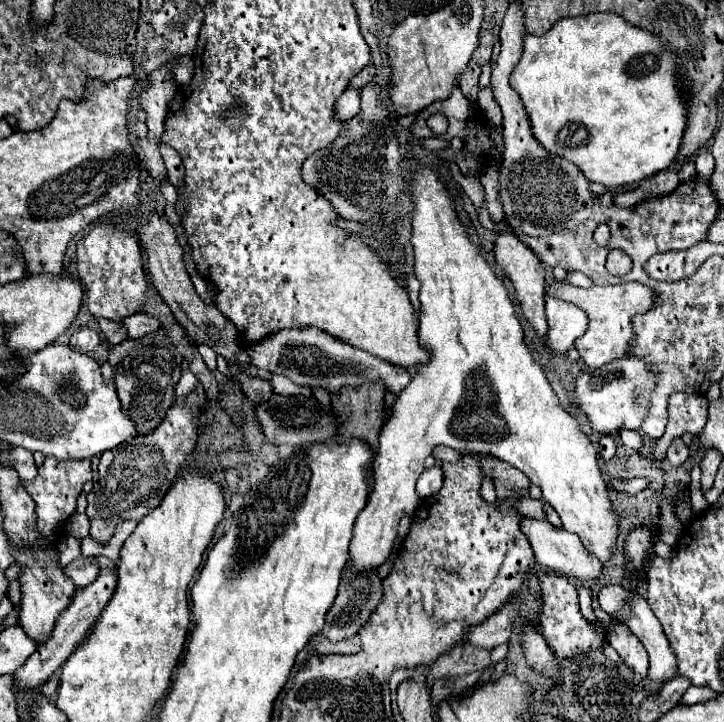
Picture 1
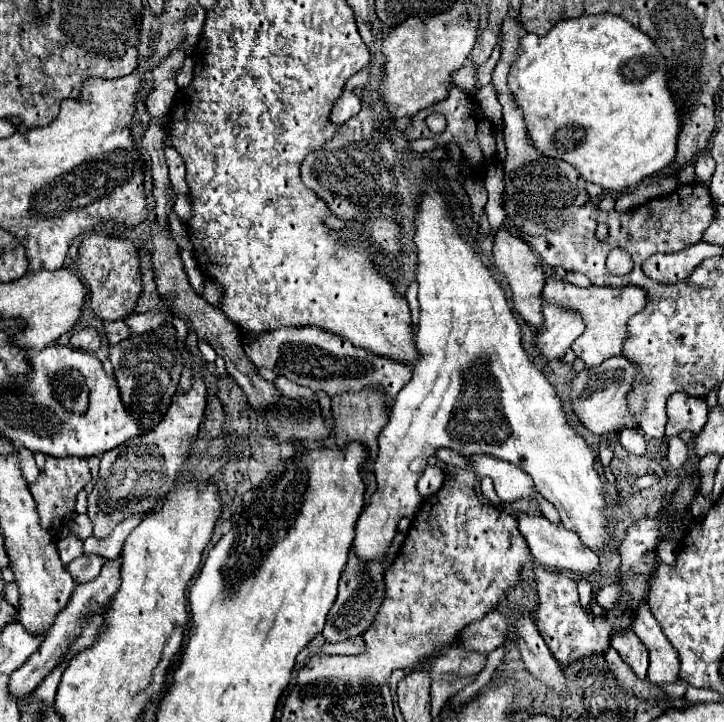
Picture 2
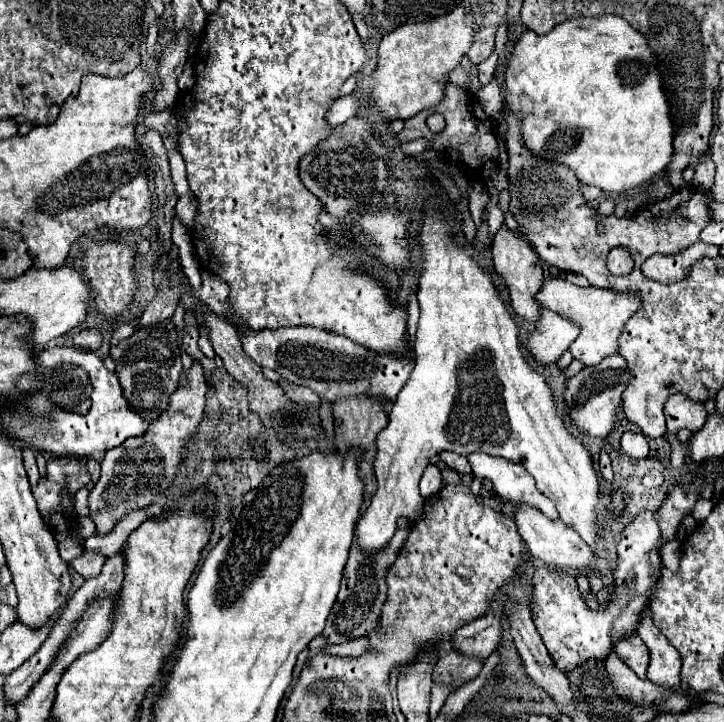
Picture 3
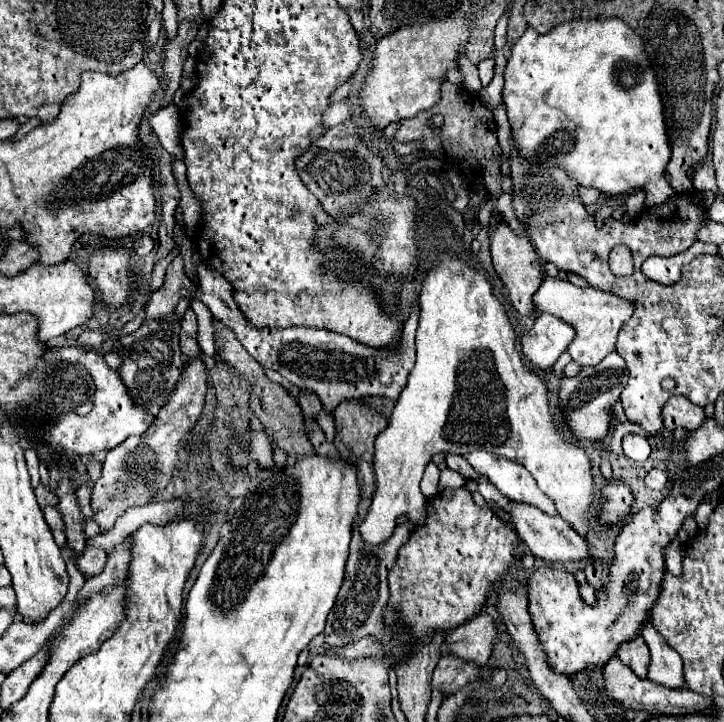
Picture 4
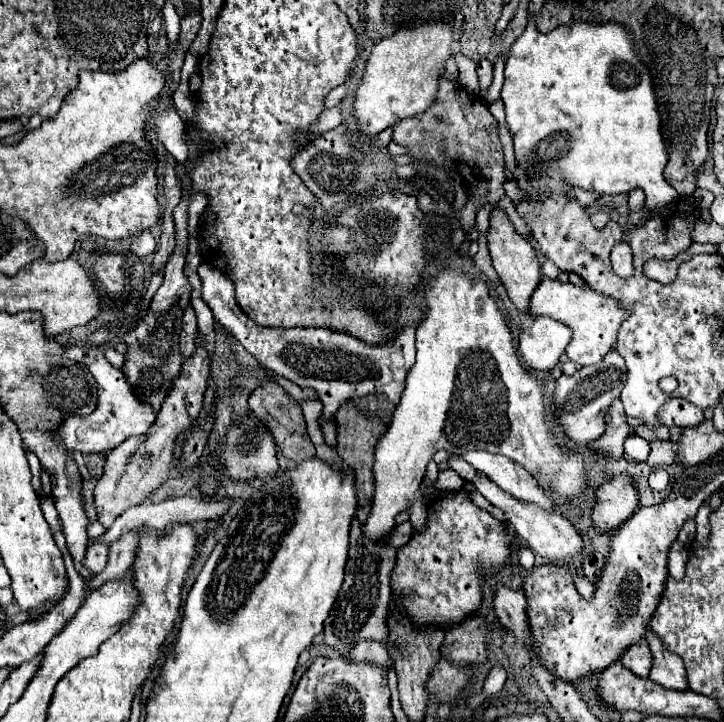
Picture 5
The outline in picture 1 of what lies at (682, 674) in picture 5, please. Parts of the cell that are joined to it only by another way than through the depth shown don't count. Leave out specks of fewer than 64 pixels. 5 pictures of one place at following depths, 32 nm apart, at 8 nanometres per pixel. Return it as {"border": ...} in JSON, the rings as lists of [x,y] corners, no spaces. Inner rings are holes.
{"border":[[[602,584],[600,592],[598,592],[598,602],[600,602],[600,608],[602,608],[604,612],[608,612],[614,620],[618,620],[618,622],[622,622],[624,626],[628,626],[630,632],[632,632],[634,636],[638,636],[638,640],[644,644],[644,648],[646,648],[646,652],[648,652],[648,656],[650,656],[648,676],[650,676],[652,680],[656,680],[656,682],[668,682],[670,678],[676,676],[676,658],[674,658],[674,654],[672,654],[672,650],[670,650],[670,644],[668,644],[668,640],[666,640],[666,636],[664,636],[664,630],[660,628],[660,622],[656,620],[654,612],[650,610],[648,602],[644,600],[644,596],[630,592],[630,590],[626,590],[624,586],[620,586],[620,584],[616,584],[616,586],[612,586],[612,584]]]}

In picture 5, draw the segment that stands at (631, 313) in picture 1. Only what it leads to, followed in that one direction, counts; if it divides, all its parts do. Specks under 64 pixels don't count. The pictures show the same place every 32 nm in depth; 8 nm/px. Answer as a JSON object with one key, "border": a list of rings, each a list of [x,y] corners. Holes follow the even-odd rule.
{"border":[[[544,276],[532,294],[530,302],[530,314],[532,316],[552,316],[566,326],[572,328],[572,340],[566,346],[566,354],[572,362],[578,366],[590,366],[598,364],[616,344],[618,328],[628,318],[628,308],[624,308],[616,298],[604,296],[602,292],[596,292],[592,288],[580,288],[570,282],[558,282],[548,276]]]}

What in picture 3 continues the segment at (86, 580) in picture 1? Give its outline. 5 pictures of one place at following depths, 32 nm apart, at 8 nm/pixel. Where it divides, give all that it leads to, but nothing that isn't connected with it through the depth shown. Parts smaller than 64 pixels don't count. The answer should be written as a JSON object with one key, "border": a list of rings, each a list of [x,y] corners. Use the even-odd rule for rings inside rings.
{"border":[[[84,552],[80,558],[70,562],[70,568],[76,574],[80,574],[84,580],[88,580],[88,578],[94,578],[94,576],[100,574],[104,562],[106,562],[106,558],[98,552]]]}

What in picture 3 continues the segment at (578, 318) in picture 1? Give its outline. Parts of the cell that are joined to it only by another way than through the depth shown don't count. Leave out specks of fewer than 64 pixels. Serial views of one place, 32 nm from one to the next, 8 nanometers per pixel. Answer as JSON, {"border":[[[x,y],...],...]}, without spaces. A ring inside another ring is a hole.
{"border":[[[550,308],[542,310],[542,318],[536,324],[536,330],[528,338],[528,350],[542,364],[556,362],[576,340],[580,334],[580,326],[574,320],[558,316]]]}

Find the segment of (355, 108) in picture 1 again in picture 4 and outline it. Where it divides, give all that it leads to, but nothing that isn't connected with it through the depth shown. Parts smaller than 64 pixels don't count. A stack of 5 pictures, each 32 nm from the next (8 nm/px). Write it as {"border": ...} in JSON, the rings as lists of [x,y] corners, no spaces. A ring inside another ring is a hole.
{"border":[[[344,98],[340,102],[334,102],[322,116],[322,122],[326,128],[332,128],[332,126],[338,126],[342,122],[346,122],[348,118],[352,116],[352,104]]]}

